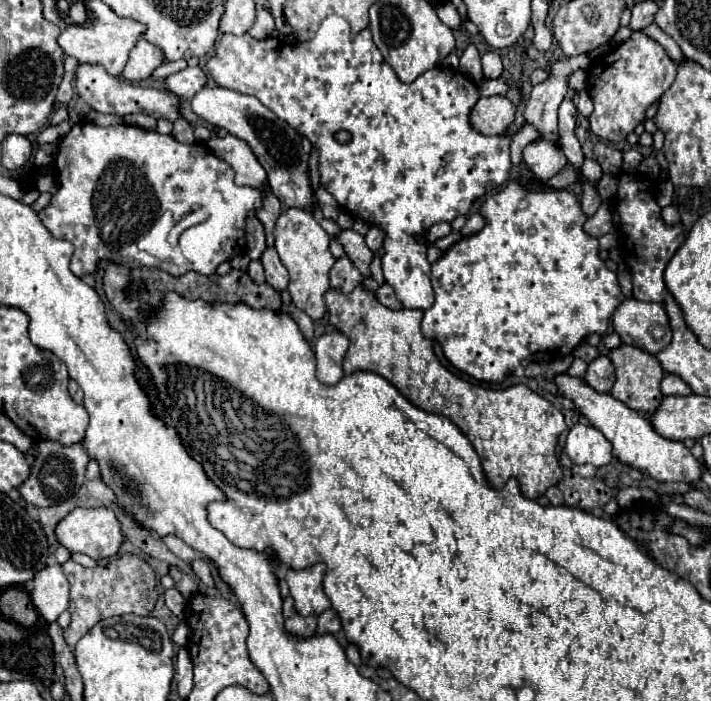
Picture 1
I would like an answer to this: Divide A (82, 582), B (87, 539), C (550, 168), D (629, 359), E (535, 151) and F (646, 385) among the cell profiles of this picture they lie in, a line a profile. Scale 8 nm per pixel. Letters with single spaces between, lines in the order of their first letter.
A
B
C E
D F

